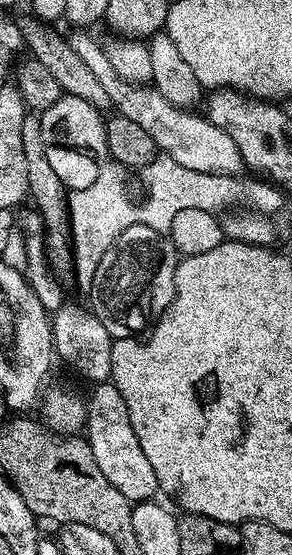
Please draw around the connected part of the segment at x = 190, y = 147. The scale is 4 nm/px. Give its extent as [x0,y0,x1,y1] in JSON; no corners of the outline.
[68,31,244,176]

